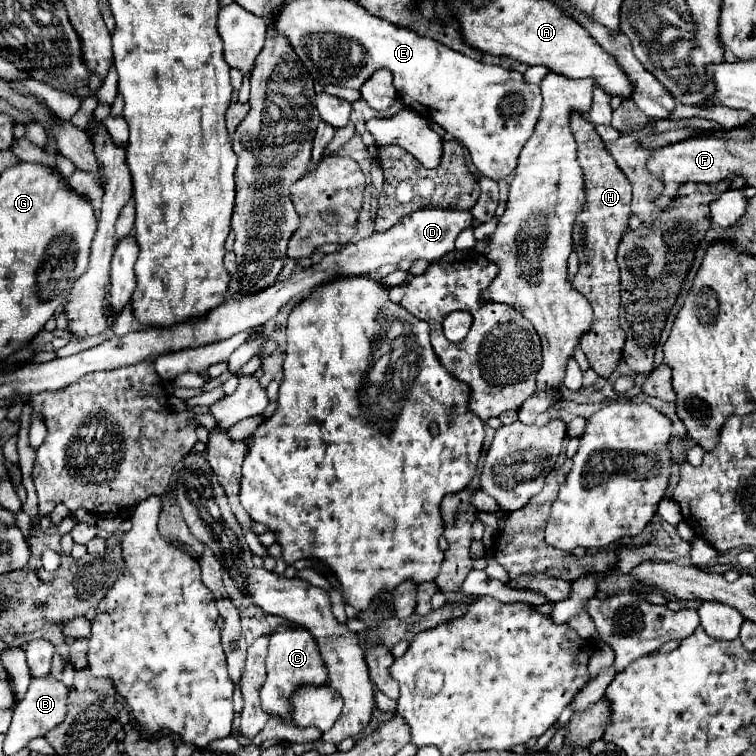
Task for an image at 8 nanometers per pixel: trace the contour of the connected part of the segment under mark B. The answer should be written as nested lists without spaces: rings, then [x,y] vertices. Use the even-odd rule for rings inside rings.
[[[51,675],[45,677],[45,679],[31,679],[31,685],[29,685],[23,701],[13,711],[11,727],[5,733],[3,753],[5,755],[13,755],[13,753],[25,749],[31,739],[45,737],[47,731],[55,729],[67,715],[67,695],[69,695],[69,689],[61,681],[53,679]]]

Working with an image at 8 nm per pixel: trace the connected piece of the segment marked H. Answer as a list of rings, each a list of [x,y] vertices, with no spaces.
[[[573,113],[571,129],[577,141],[577,159],[583,169],[585,179],[585,203],[581,213],[573,225],[573,241],[585,241],[575,245],[577,255],[581,257],[579,273],[573,277],[573,287],[585,295],[595,311],[593,329],[581,339],[579,349],[587,355],[591,369],[609,379],[617,369],[625,345],[625,333],[619,325],[620,310],[620,269],[617,269],[617,245],[629,227],[629,213],[631,213],[631,185],[623,171],[617,167],[615,159],[607,153],[603,139],[597,135],[595,125],[587,121],[583,115]]]

